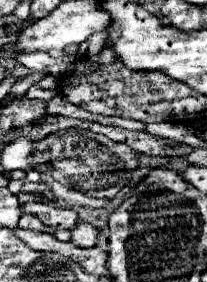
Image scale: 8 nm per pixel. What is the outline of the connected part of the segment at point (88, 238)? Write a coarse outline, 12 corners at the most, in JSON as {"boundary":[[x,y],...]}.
{"boundary":[[86,221],[70,229],[70,241],[76,247],[92,247],[98,229]]}

